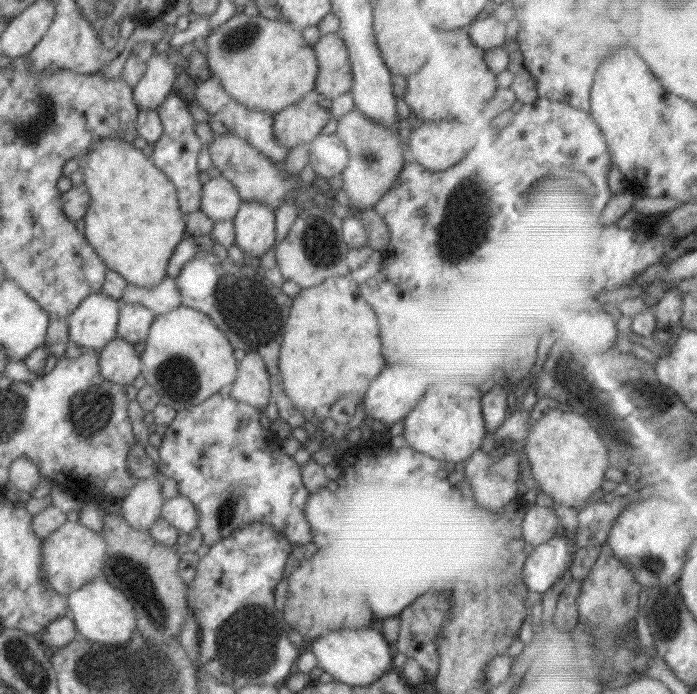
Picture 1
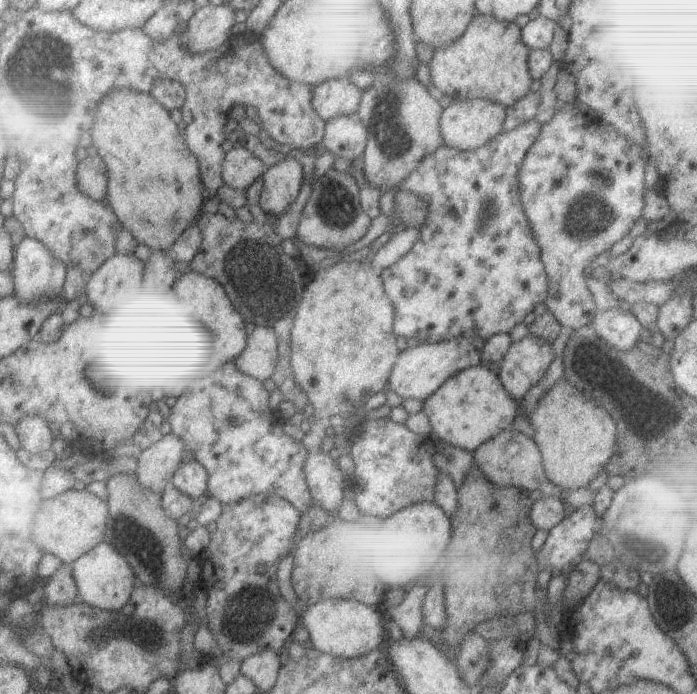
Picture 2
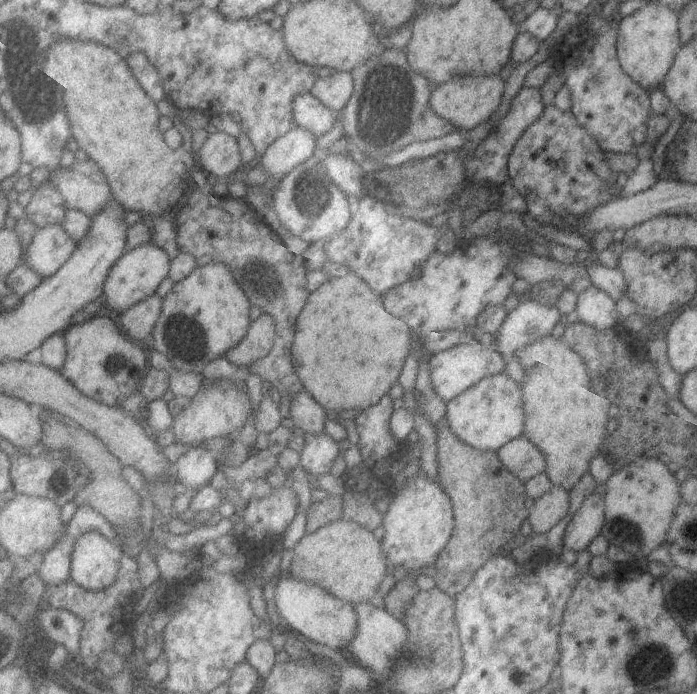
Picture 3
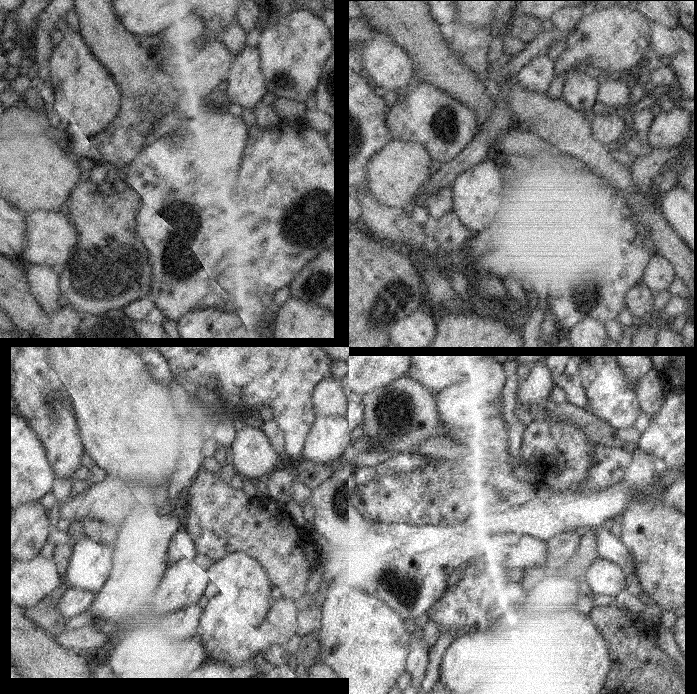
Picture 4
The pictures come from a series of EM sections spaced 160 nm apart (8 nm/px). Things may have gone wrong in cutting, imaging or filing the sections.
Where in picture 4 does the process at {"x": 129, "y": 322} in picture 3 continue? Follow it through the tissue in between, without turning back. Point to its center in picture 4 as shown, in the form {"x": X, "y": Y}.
{"x": 186, "y": 623}

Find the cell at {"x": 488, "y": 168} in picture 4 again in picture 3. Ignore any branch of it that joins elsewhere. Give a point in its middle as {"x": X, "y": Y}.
{"x": 97, "y": 560}

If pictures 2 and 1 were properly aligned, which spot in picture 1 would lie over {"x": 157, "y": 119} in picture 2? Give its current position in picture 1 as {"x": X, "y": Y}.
{"x": 126, "y": 147}

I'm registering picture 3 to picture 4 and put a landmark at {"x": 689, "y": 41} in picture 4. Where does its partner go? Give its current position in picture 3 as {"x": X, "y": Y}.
{"x": 322, "y": 434}

